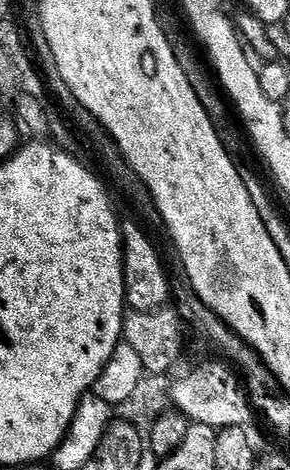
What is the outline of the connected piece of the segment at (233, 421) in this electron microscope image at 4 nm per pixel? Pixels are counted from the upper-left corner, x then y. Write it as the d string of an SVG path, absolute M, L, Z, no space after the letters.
M223 360L208 361L192 369L180 382L171 386L170 401L179 412L188 416L189 422L209 425L221 431L226 428L247 426L254 414L250 398L236 372Z

